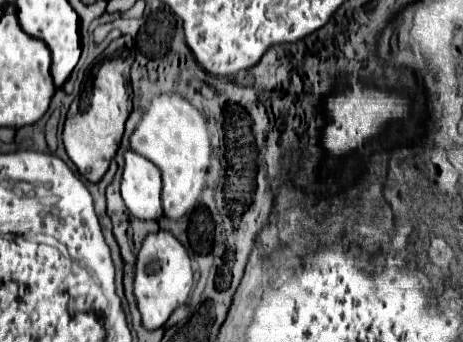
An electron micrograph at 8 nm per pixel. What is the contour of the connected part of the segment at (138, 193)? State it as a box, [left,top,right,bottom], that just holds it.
[121,151,161,219]

